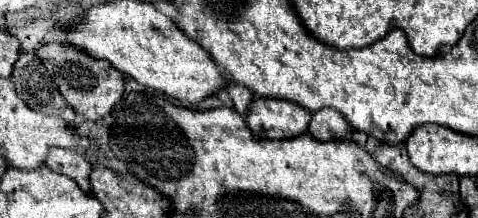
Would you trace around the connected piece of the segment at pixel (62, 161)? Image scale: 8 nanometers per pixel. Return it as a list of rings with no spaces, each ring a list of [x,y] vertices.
[[[53,147],[53,149],[49,149],[45,167],[49,167],[51,171],[57,171],[61,175],[67,175],[69,179],[77,181],[77,185],[83,191],[89,191],[89,173],[91,173],[93,165],[89,163],[89,159],[83,153]]]

